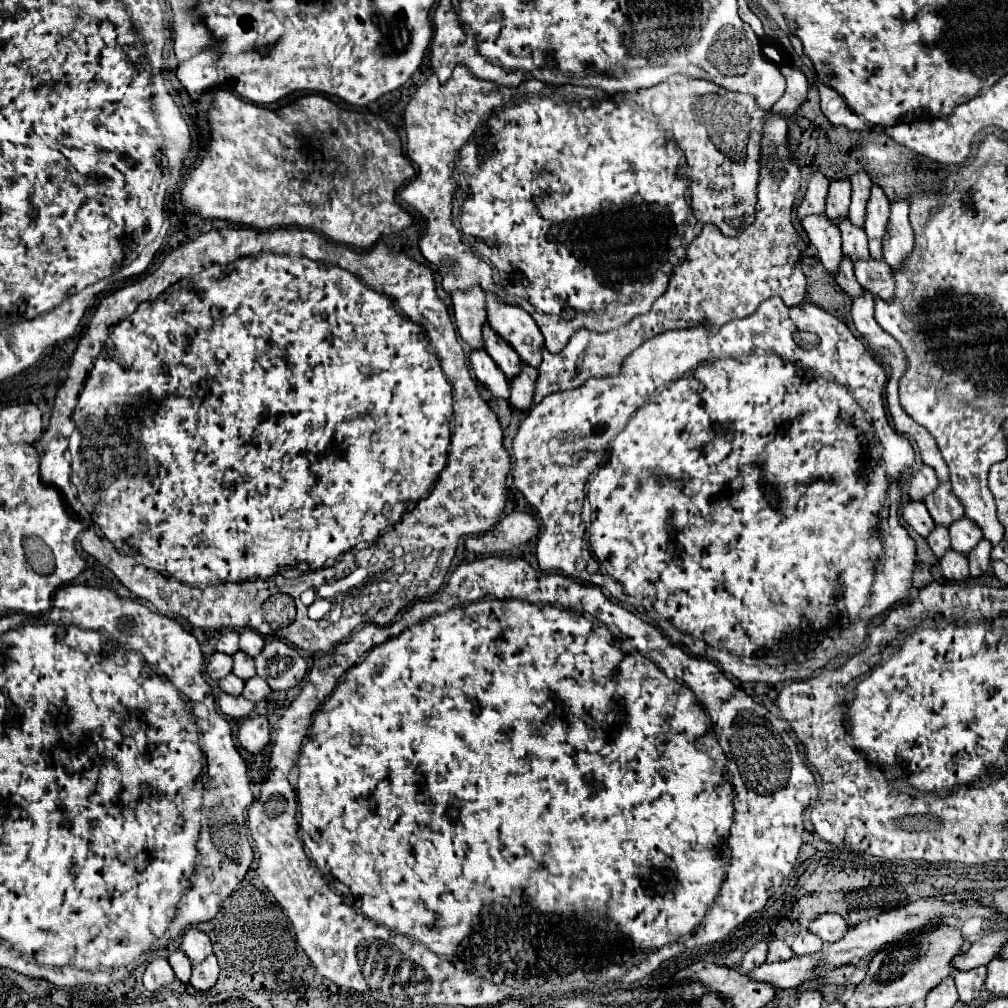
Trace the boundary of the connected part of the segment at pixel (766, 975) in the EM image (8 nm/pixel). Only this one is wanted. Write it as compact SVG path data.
M811 955L805 957L791 957L787 961L779 963L763 963L755 971L747 973L751 981L767 981L773 987L799 987L803 981L815 977L819 961L815 961Z

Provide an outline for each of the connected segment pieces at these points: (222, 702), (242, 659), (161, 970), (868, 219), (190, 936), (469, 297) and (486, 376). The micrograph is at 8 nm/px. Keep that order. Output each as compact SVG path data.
M223 693L217 697L217 705L225 715L231 717L249 717L249 713L255 707L255 703L247 701L243 695L223 695Z
M237 651L233 655L233 673L241 679L249 679L255 675L255 663L253 663L253 657L249 657L247 653L243 651Z
M155 957L151 963L147 963L145 967L145 975L143 975L143 985L147 991L157 991L161 987L167 987L171 981L175 979L175 973L169 965L167 959L163 957Z
M873 183L871 195L867 201L867 213L865 213L863 229L869 237L869 251L875 259L881 259L881 255L883 255L881 239L885 235L887 219L889 219L889 199L887 199L887 195L883 195L883 189L877 183Z
M189 927L185 929L183 933L183 943L181 943L181 949L185 951L185 955L191 959L191 963L199 963L203 961L207 955L211 955L211 941L209 937L195 929L195 927Z
M479 285L469 287L467 291L453 291L453 311L455 311L455 323L459 329L459 335L469 343L469 347L481 349L483 337L481 327L487 319L485 311L485 295Z
M471 351L471 367L475 377L495 395L495 397L509 397L509 383L503 371L495 367L495 361L487 355L487 351Z

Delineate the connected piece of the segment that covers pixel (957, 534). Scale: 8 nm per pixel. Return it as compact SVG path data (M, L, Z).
M961 517L959 521L951 523L949 527L949 533L951 533L951 547L959 553L969 553L977 541L983 537L979 527L975 527L975 523L971 523L971 519L967 517Z

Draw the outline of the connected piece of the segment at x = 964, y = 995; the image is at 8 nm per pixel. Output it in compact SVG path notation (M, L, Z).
M985 965L975 967L975 969L971 969L971 971L957 971L957 973L953 975L955 985L957 985L957 991L959 991L959 999L961 999L963 1003L969 1003L969 1001L977 999L979 991L983 989L985 975L987 975L987 967L985 967Z

